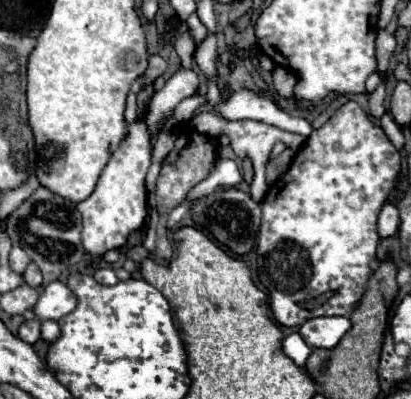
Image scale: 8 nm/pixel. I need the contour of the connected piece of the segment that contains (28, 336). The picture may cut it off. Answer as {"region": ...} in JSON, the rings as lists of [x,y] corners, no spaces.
{"region":[[[38,320],[22,322],[22,326],[18,330],[18,338],[24,340],[26,344],[36,344],[40,338],[40,322]]]}

